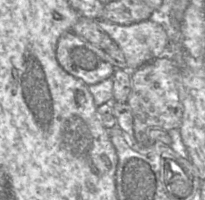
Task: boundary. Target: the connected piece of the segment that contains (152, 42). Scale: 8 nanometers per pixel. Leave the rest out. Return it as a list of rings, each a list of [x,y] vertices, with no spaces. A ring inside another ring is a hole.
[[[151,19],[131,25],[97,20],[97,25],[123,52],[126,60],[124,70],[135,70],[161,57],[168,49],[168,33]]]

